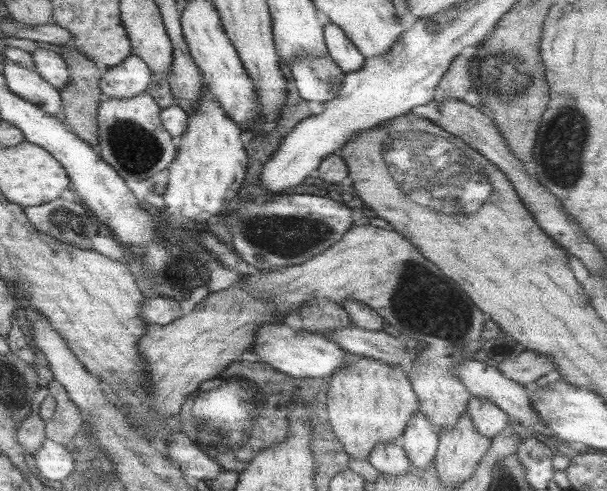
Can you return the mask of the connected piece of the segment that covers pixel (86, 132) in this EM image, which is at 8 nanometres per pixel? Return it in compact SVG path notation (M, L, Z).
M61 45L61 57L67 63L69 71L69 83L61 89L61 121L65 127L79 137L81 141L89 143L93 151L99 153L99 141L97 141L97 109L103 103L101 101L101 89L99 89L99 79L101 73L95 69L93 61L87 59L83 53L75 51L71 45Z

